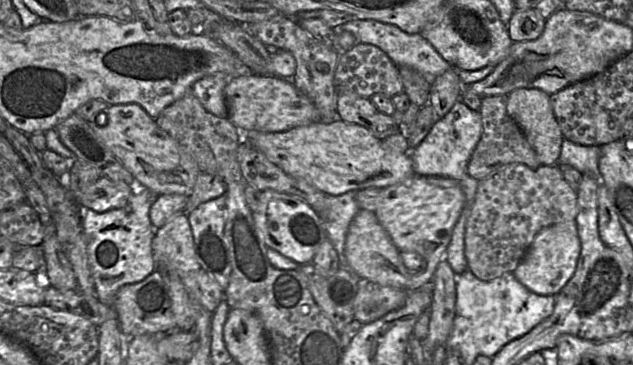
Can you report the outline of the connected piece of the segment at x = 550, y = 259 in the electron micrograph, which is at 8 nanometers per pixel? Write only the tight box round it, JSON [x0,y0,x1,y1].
[513,220,581,295]

